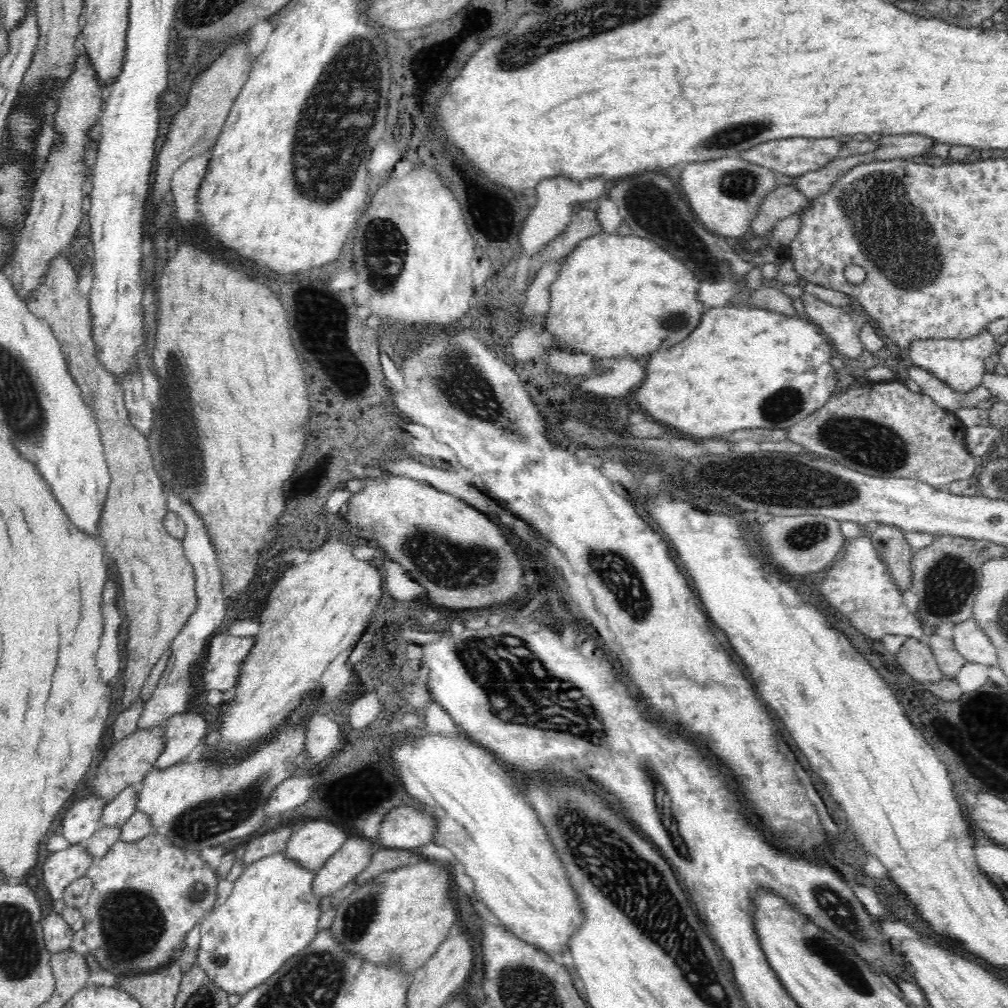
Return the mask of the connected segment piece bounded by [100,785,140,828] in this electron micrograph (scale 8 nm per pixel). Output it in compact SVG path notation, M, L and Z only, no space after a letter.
M137 786L127 787L120 792L110 803L106 803L102 812L101 826L122 826L132 814L135 814L138 804L139 788Z

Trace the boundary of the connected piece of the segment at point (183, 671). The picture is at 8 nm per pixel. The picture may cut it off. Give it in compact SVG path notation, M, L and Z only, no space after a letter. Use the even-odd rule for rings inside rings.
M163 485L163 493L166 495L167 505L170 511L178 513L184 519L186 534L181 540L183 551L188 562L193 566L195 576L195 590L197 594L197 609L183 624L182 630L173 638L170 646L170 662L166 664L166 670L162 672L160 680L154 690L154 694L144 703L143 711L137 722L137 730L152 728L163 724L171 716L184 713L186 706L190 706L191 699L202 690L199 670L207 655L209 638L218 630L218 626L224 622L226 614L226 600L222 591L222 572L218 567L216 551L210 544L208 530L204 528L202 517L188 501L182 501L178 493L172 491L168 485Z

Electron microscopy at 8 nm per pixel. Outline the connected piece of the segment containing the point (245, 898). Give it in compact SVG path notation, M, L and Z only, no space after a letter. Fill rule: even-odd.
M284 852L258 859L245 866L243 873L235 880L229 897L209 912L200 925L200 944L196 964L206 971L215 986L228 994L244 995L245 992L266 982L282 968L289 958L304 950L318 934L320 900L312 892L315 871L302 868L288 859Z

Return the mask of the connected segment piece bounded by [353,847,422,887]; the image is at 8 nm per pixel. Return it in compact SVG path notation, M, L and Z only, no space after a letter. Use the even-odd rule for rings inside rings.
M381 848L372 856L364 871L360 872L353 880L358 887L364 886L368 880L376 878L382 872L415 865L422 860L418 854L412 854L411 849L402 848Z

